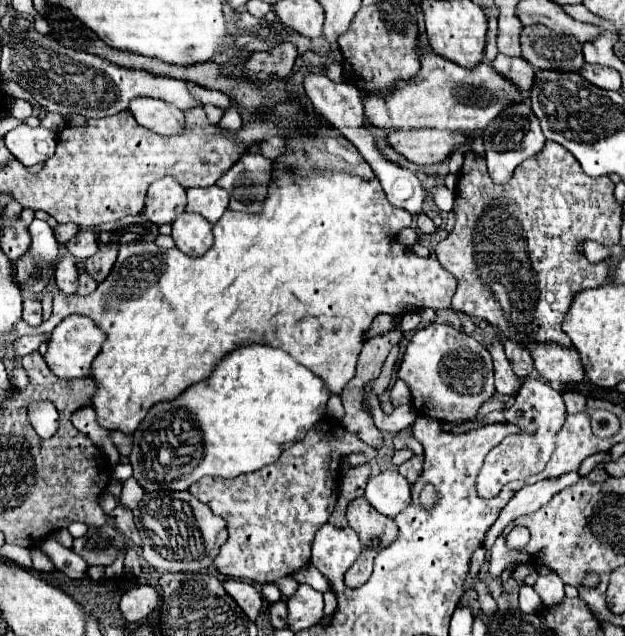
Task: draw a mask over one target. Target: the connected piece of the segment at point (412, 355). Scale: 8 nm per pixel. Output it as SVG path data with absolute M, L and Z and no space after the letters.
M438 322L414 332L398 368L398 378L410 388L414 412L438 422L472 420L480 406L496 394L492 358L486 346L460 330Z

